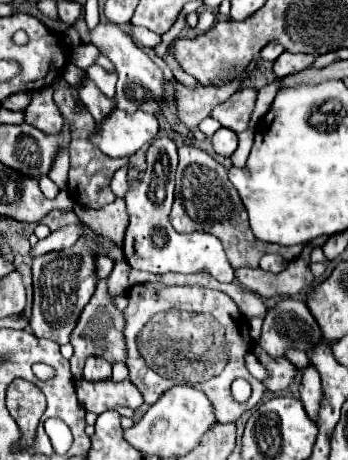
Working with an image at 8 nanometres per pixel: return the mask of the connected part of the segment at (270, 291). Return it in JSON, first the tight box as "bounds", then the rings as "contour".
{"bounds":[235,257,313,297],"contour":[[[301,257],[293,259],[287,269],[281,273],[269,273],[263,269],[237,269],[235,277],[241,281],[245,289],[257,293],[259,297],[275,297],[275,295],[297,295],[301,289],[313,285],[313,273],[309,263]]]}

